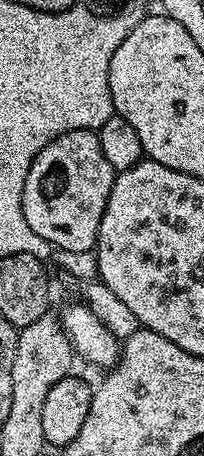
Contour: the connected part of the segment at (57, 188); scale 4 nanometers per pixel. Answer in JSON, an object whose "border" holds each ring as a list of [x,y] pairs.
{"border":[[[79,128],[62,134],[57,140],[51,140],[34,158],[22,190],[22,214],[30,230],[34,230],[34,234],[38,234],[38,238],[45,240],[53,249],[93,251],[98,226],[102,222],[104,207],[110,198],[110,190],[117,175],[116,169],[110,166],[110,162],[106,162],[106,154],[102,154],[100,137],[95,131]]]}

